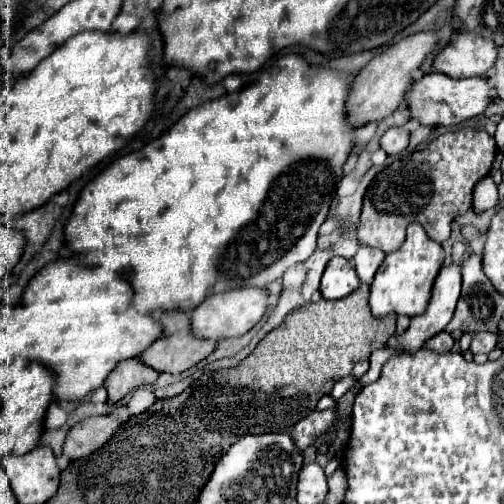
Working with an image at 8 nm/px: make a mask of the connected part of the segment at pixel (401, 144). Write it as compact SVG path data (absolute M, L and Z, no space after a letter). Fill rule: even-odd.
M390 128L384 132L384 136L380 138L380 148L388 154L388 156L394 156L394 154L400 154L408 148L408 130L404 128Z

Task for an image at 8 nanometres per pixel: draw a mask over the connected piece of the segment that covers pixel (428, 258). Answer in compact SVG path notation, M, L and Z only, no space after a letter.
M412 222L408 226L404 244L396 252L386 254L382 266L374 276L374 282L370 284L372 314L384 316L394 312L394 314L406 314L406 316L420 316L426 310L426 304L430 300L430 290L442 268L442 262L444 262L442 246L432 238L428 238L422 226Z

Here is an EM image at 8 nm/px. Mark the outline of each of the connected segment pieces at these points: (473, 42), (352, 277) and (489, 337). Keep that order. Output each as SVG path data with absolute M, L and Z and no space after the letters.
M474 32L454 34L448 46L436 54L432 68L452 78L486 76L494 66L498 48L492 40Z
M334 256L326 264L326 270L322 274L322 284L320 284L320 292L324 298L328 298L328 300L344 298L344 296L352 294L358 286L360 286L360 280L358 280L358 274L356 274L354 266L350 264L350 260Z
M478 332L472 340L470 352L472 354L478 354L478 352L490 354L496 348L496 340L498 340L498 334L494 334L494 332Z

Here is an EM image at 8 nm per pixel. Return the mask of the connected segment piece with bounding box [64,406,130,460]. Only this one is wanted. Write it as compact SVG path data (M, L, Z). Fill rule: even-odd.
M118 406L108 416L92 416L76 424L64 442L64 454L72 460L90 456L100 446L104 446L112 434L130 418L126 406Z

